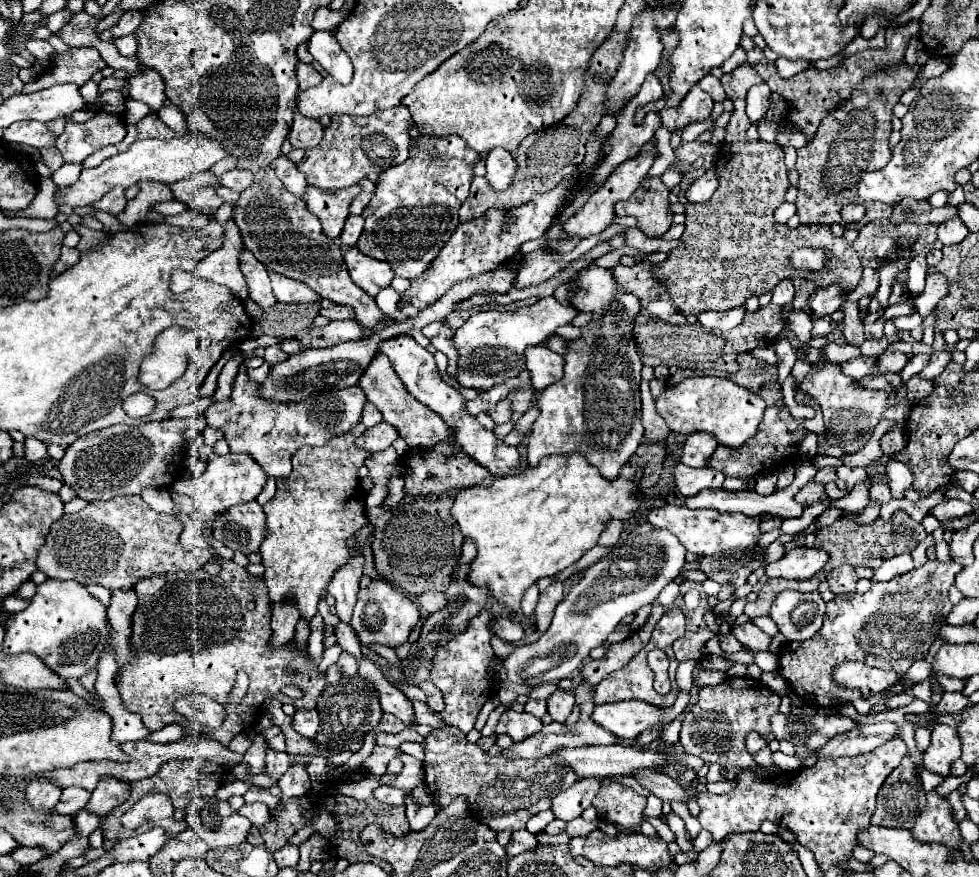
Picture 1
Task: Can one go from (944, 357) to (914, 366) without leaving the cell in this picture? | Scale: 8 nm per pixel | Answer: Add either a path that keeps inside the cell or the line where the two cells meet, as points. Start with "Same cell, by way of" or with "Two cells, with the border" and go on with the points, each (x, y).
Two cells, with the border (917, 375), (928, 365), (931, 356)

